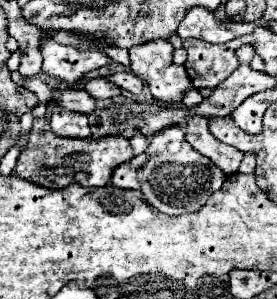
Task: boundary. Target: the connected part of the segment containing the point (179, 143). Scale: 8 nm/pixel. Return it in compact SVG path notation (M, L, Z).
M170 126L160 134L152 136L146 152L134 156L130 164L122 164L116 168L112 176L112 184L118 188L140 190L146 202L168 216L180 216L196 212L202 204L206 204L208 196L220 190L226 176L212 164L208 158L198 154L184 138L180 126Z

